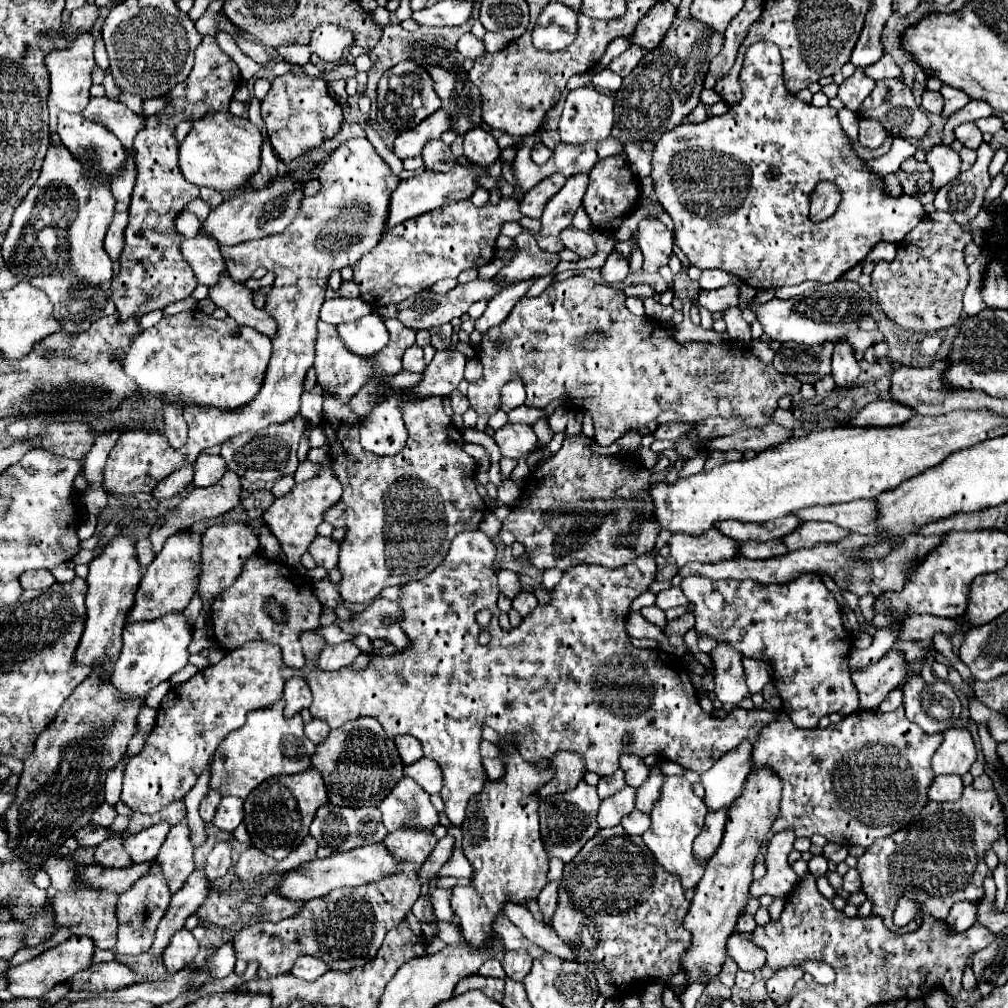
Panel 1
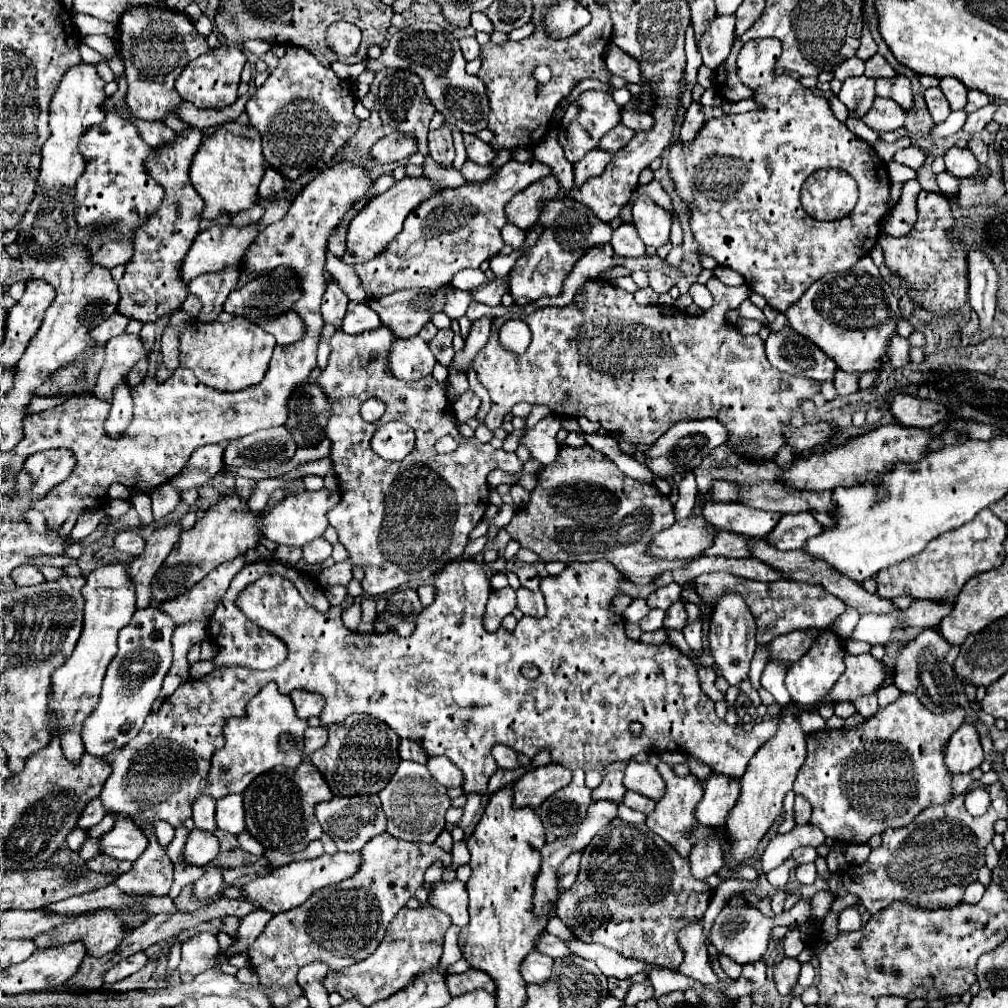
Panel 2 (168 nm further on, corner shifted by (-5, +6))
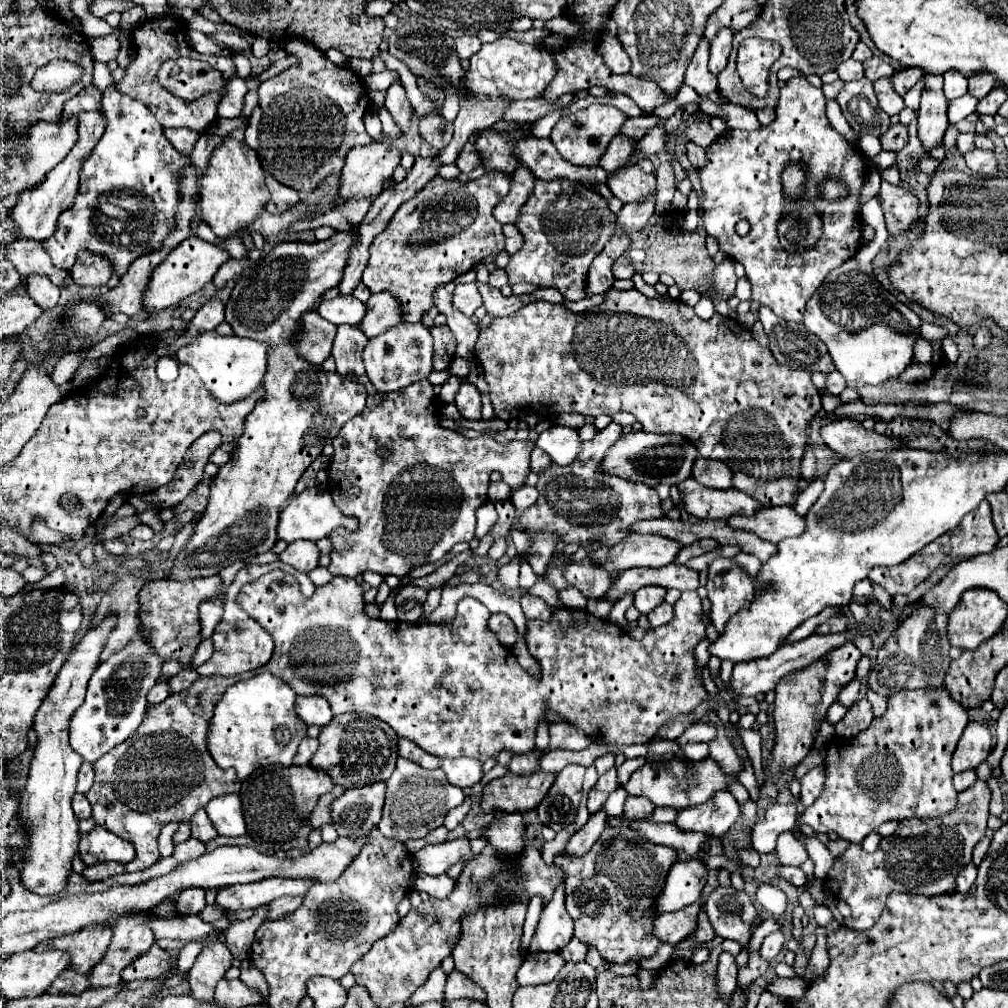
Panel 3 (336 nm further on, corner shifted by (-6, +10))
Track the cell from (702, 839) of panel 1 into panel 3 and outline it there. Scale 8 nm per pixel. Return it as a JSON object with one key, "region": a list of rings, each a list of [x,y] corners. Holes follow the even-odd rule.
{"region":[[[701,859],[675,861],[675,865],[667,873],[663,893],[659,893],[659,901],[655,901],[655,913],[661,915],[669,911],[679,911],[695,903],[705,883],[707,867],[703,865]]]}

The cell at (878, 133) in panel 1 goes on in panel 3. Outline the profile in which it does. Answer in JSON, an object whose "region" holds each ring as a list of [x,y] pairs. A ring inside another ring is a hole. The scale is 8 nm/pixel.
{"region":[[[881,77],[879,81],[873,83],[875,87],[875,95],[879,99],[879,107],[887,113],[887,115],[897,115],[905,103],[903,103],[903,97],[895,93],[893,85],[891,85],[891,77]]]}

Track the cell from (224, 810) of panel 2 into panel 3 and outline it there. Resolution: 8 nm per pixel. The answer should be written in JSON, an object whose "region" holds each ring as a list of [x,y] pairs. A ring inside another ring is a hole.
{"region":[[[221,795],[207,803],[205,807],[215,831],[223,837],[239,837],[247,833],[247,826],[241,811],[239,795]]]}

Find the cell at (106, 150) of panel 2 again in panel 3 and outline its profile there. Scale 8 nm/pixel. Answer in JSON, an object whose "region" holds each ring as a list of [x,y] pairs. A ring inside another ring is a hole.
{"region":[[[115,87],[103,93],[101,113],[107,127],[91,151],[91,157],[81,165],[75,201],[71,209],[59,217],[59,229],[43,241],[43,247],[59,269],[69,271],[77,253],[87,249],[111,259],[113,273],[123,277],[137,257],[161,249],[167,235],[175,231],[175,209],[179,203],[183,167],[189,165],[189,157],[175,151],[163,135],[163,127],[151,117],[151,111],[143,103],[119,93]],[[115,191],[141,193],[143,199],[105,199]],[[123,209],[127,209],[127,215],[109,215],[123,213]]]}

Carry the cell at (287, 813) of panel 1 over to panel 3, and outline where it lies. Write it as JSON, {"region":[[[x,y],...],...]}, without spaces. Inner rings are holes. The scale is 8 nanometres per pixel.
{"region":[[[269,765],[257,769],[243,781],[241,801],[243,801],[243,817],[247,823],[247,835],[253,837],[257,847],[263,851],[289,851],[289,849],[307,849],[307,835],[311,833],[309,815],[317,805],[317,799],[333,789],[331,777],[321,769],[305,767],[283,767]]]}

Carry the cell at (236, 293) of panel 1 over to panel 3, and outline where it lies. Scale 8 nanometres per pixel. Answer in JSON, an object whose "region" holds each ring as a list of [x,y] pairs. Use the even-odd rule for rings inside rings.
{"region":[[[311,311],[303,315],[303,329],[303,337],[297,339],[297,351],[313,365],[321,365],[331,355],[335,325],[319,317],[317,311]]]}

